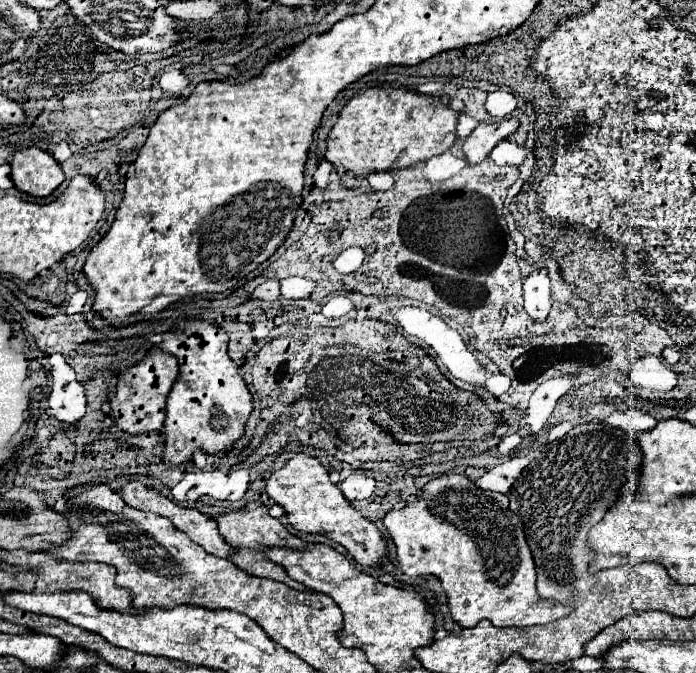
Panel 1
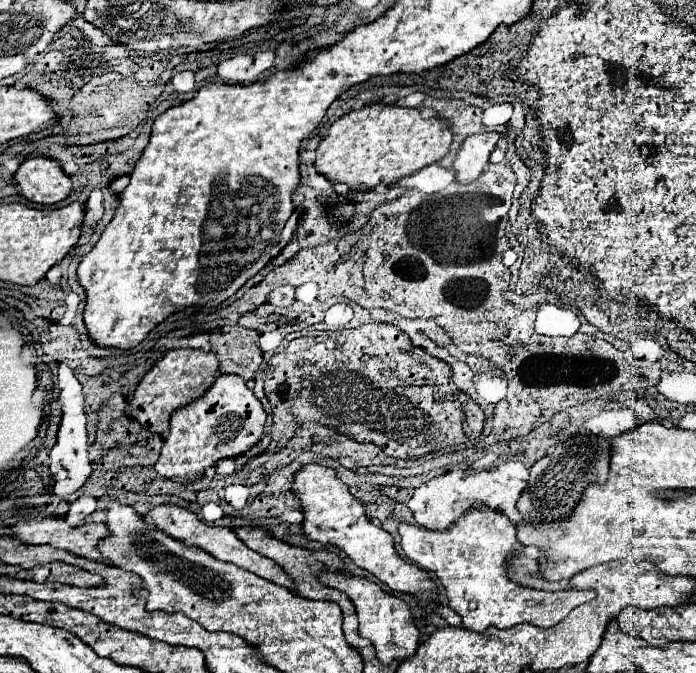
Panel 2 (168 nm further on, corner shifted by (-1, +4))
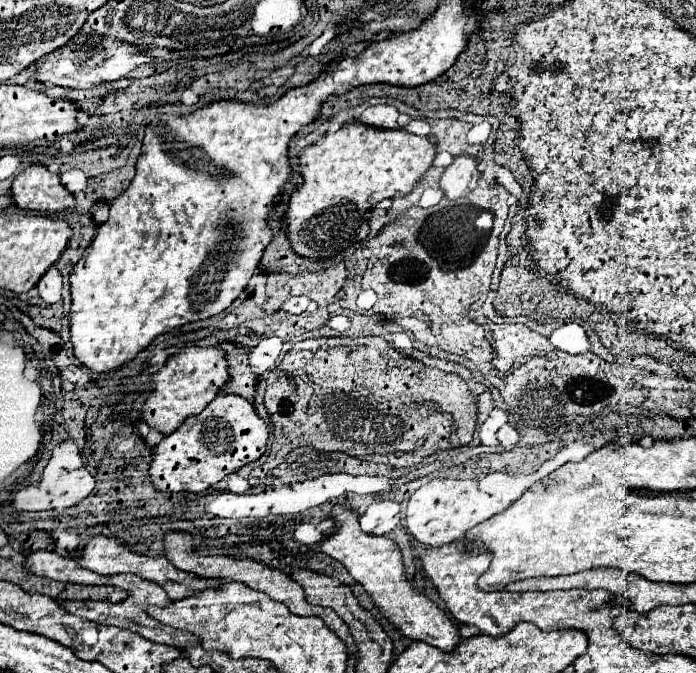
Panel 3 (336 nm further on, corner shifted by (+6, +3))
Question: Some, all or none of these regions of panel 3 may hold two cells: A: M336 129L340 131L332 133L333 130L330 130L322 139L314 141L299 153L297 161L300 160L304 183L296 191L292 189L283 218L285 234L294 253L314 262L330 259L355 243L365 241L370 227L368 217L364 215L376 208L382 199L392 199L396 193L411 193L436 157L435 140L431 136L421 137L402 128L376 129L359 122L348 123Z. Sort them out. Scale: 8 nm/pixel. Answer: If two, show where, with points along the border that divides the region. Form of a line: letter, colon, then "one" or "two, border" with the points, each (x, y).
A: one

